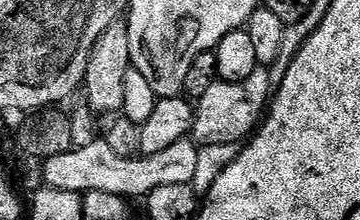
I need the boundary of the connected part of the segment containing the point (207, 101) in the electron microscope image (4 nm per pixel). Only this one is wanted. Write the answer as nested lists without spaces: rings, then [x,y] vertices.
[[[257,66],[249,78],[241,82],[216,80],[197,100],[192,137],[203,148],[206,146],[229,146],[248,139],[258,127],[273,90],[273,78],[268,67]]]

